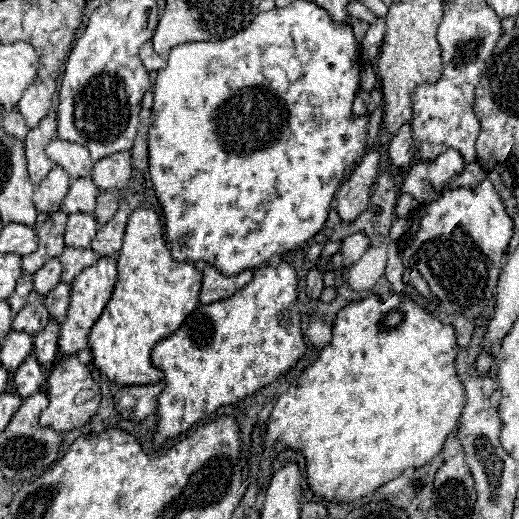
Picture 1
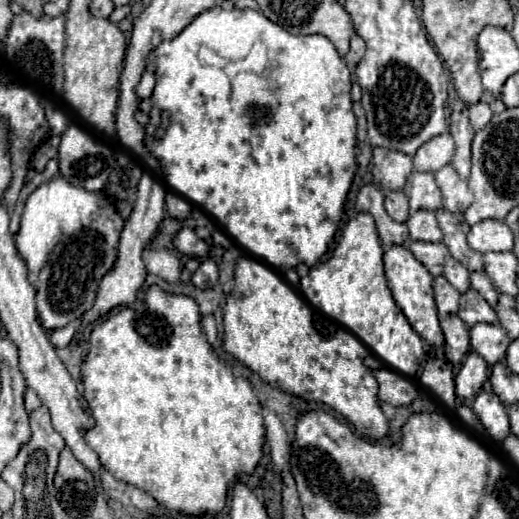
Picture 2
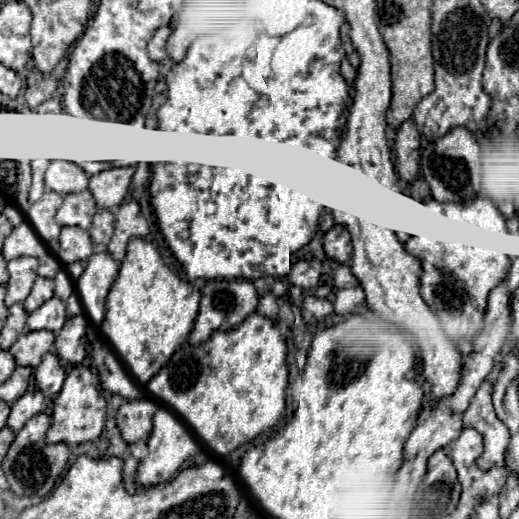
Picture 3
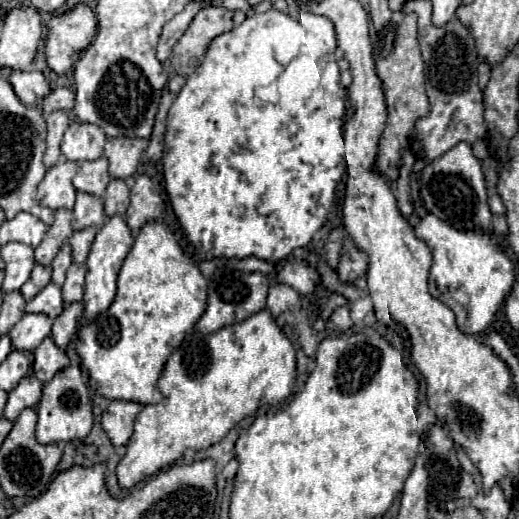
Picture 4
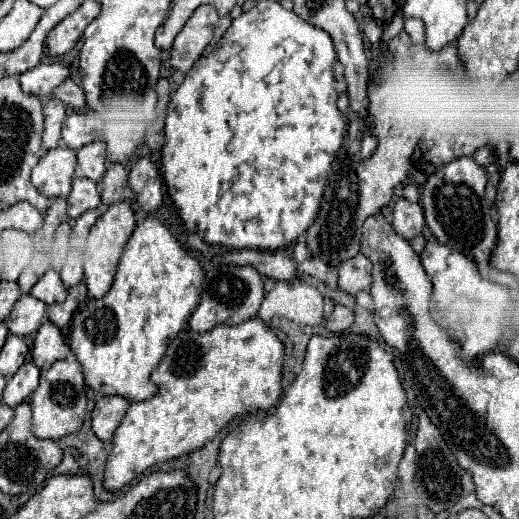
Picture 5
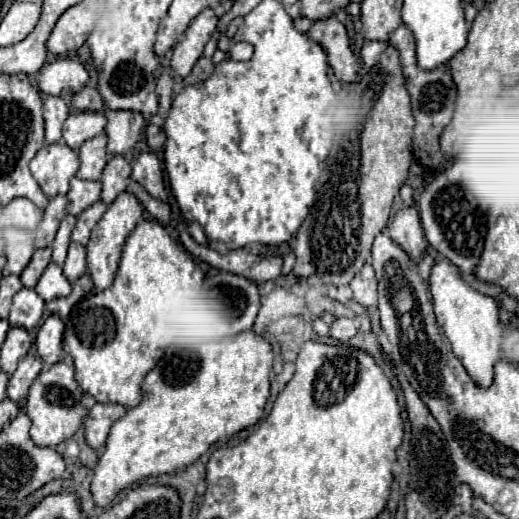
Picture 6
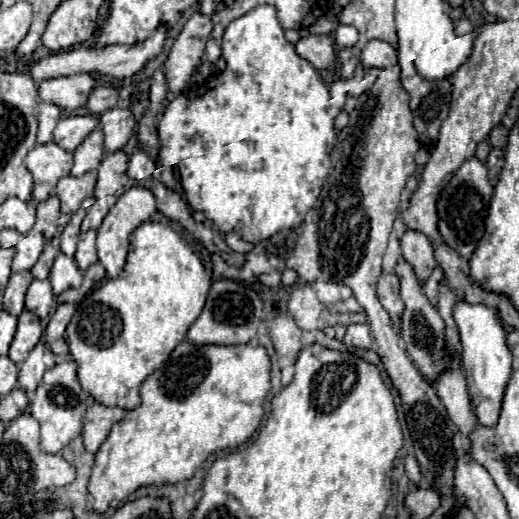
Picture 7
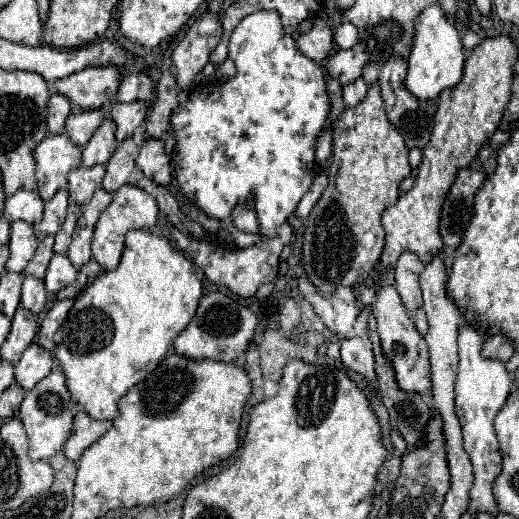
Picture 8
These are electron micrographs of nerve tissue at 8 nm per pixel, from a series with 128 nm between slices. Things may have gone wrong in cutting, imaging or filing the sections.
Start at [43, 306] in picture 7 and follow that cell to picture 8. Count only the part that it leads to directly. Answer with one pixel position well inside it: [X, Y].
[34, 292]

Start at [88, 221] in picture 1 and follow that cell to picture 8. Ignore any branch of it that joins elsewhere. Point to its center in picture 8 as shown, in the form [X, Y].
[83, 181]

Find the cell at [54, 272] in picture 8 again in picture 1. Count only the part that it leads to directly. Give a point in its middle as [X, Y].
[34, 318]

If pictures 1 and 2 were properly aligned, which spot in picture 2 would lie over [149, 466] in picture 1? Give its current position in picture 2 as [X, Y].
[375, 443]

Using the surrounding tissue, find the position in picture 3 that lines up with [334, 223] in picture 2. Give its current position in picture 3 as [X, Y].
[167, 241]

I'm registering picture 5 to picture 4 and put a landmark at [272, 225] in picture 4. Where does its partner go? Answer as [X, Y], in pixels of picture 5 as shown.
[269, 216]

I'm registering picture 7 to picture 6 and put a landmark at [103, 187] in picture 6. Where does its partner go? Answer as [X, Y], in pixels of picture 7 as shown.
[95, 191]

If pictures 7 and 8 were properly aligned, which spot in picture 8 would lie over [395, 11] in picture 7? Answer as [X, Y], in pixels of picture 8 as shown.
[403, 7]

